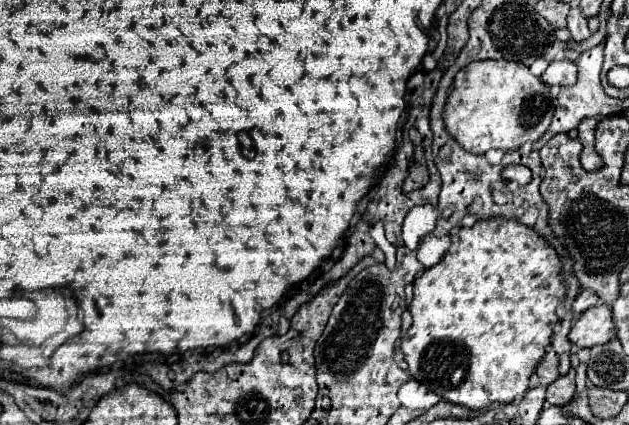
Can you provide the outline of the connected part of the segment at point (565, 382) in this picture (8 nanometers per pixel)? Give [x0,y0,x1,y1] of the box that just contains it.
[546,368,574,404]

